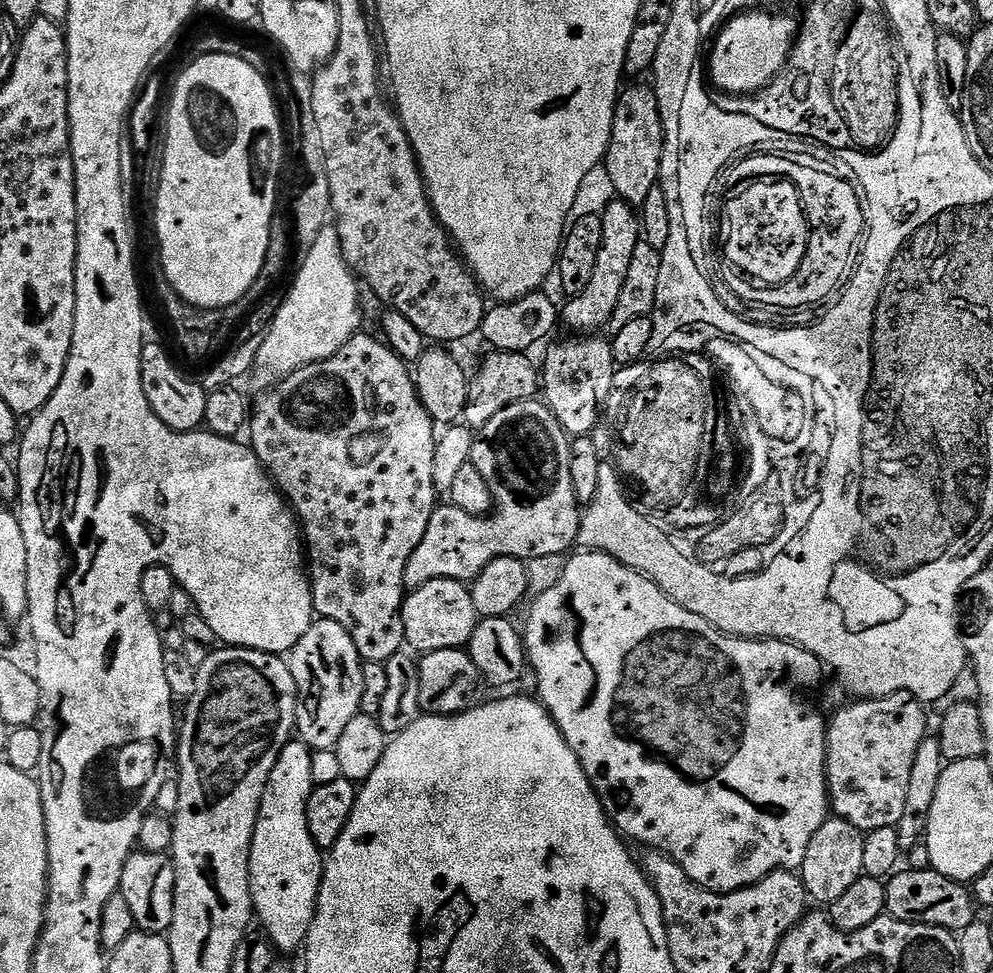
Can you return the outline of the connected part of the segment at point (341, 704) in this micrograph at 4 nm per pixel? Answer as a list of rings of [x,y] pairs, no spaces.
[[[323,618],[313,619],[312,625],[302,634],[302,638],[287,657],[288,668],[296,683],[298,703],[296,705],[296,727],[299,739],[303,740],[313,750],[333,750],[338,738],[350,722],[360,711],[361,696],[361,665],[362,661],[350,634],[338,626],[338,622],[330,622]]]

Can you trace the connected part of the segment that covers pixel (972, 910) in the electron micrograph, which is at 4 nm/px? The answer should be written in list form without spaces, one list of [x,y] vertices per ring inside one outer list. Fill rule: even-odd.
[[[931,867],[916,868],[913,872],[897,871],[887,881],[888,907],[887,915],[894,920],[911,924],[933,924],[949,930],[959,930],[970,926],[977,919],[977,905],[974,896],[968,892],[959,880],[951,880],[942,874],[932,871]]]

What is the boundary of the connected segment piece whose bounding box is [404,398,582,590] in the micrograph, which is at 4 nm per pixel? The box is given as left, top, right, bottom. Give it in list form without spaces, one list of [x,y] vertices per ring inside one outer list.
[[[536,398],[519,400],[498,410],[498,414],[475,433],[470,463],[482,478],[486,478],[486,486],[490,486],[494,505],[491,513],[471,516],[451,506],[437,507],[430,518],[430,526],[426,526],[422,542],[418,542],[418,550],[414,550],[410,562],[406,562],[405,589],[421,588],[431,580],[471,582],[499,556],[513,556],[525,562],[560,558],[569,551],[567,548],[571,544],[579,541],[582,506],[574,494],[574,481],[570,478],[570,437],[554,418],[547,403]]]

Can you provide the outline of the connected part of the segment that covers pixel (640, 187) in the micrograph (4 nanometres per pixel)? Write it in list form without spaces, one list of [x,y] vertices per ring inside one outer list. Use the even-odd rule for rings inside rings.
[[[650,86],[627,87],[617,99],[608,152],[602,165],[603,171],[608,171],[608,180],[616,191],[613,193],[619,199],[633,206],[644,205],[647,195],[658,184],[663,144],[663,118],[655,89]]]

